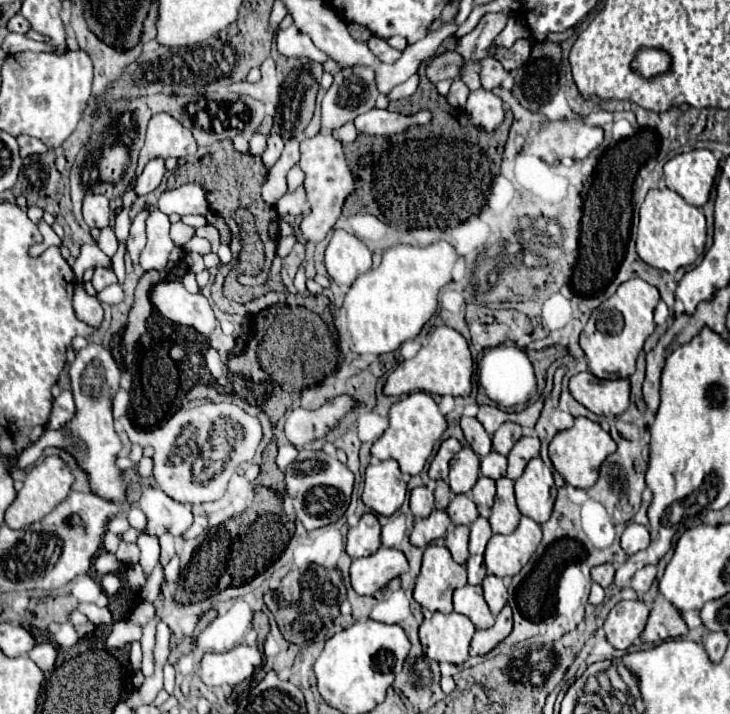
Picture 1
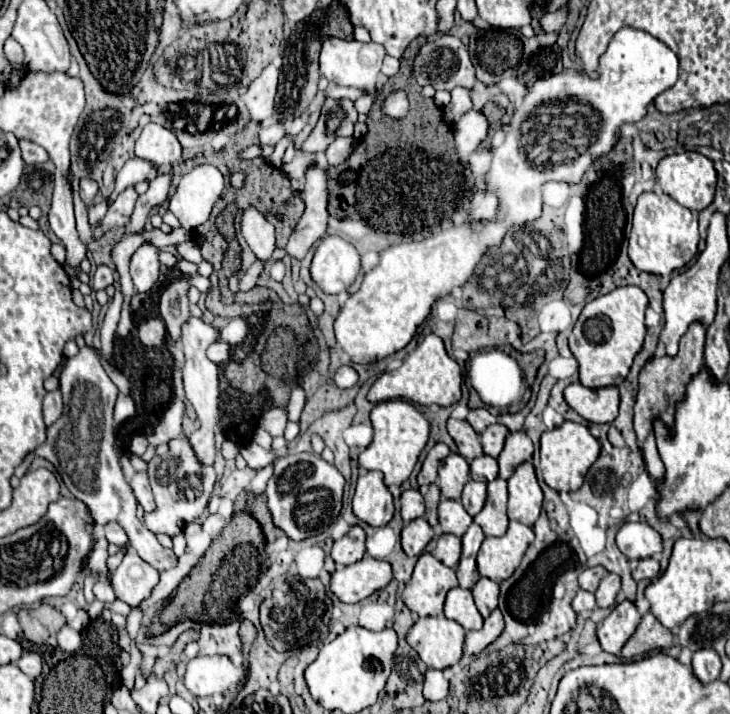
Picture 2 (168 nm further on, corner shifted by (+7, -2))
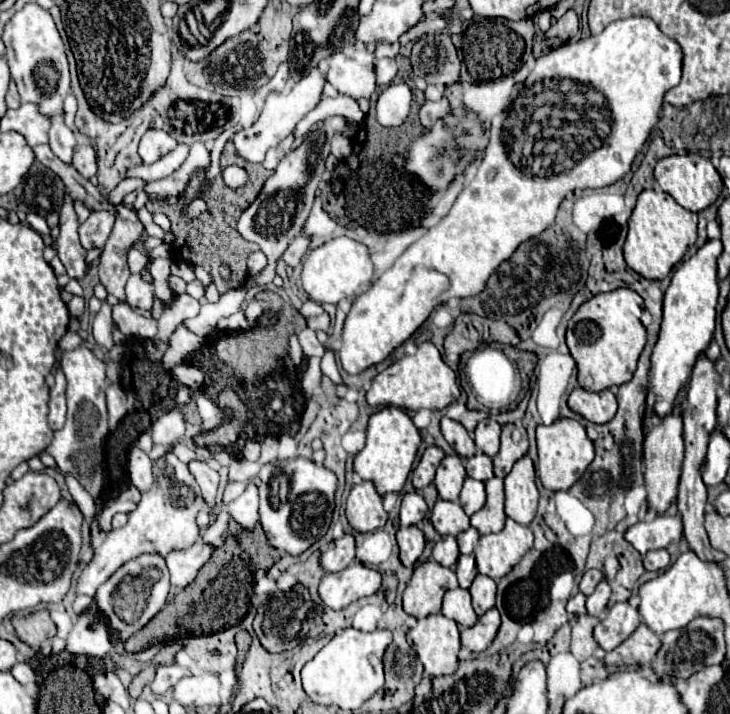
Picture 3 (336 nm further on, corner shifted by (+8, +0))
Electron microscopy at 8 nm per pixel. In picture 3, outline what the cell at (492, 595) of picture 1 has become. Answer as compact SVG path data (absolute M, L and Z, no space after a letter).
M478 574L476 580L470 586L470 594L472 594L472 604L478 616L482 616L486 610L494 608L494 600L496 600L496 582L490 576Z

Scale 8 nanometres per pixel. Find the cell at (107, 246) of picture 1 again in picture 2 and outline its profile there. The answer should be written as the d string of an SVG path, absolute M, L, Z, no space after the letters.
M133 158L129 160L121 172L117 174L117 184L115 184L115 190L109 198L109 204L117 198L117 194L121 194L125 188L129 186L135 186L137 182L151 182L153 178L157 176L157 166L141 160L141 158Z

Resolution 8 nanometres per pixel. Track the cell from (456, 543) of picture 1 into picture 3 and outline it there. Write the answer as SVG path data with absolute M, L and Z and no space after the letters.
M442 536L436 544L434 544L434 550L432 550L432 556L438 564L446 566L446 568L452 568L460 556L458 552L458 542L454 536Z

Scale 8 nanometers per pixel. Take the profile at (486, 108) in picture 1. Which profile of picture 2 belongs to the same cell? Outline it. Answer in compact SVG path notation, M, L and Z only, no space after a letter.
M469 110L455 126L453 130L455 136L455 148L457 148L457 156L459 162L465 166L467 158L471 152L475 152L475 148L485 140L487 136L487 118L481 112Z

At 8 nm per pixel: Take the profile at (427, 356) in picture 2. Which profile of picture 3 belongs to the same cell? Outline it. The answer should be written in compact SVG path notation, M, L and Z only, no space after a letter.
M422 342L414 356L404 356L374 378L366 400L370 406L398 406L416 412L420 408L442 410L458 396L460 388L456 382L456 372L442 360L442 354L432 342Z

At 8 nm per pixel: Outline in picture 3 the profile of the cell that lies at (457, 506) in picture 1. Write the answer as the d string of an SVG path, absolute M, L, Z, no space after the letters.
M438 500L430 514L430 520L440 534L458 536L460 532L470 528L470 518L466 516L466 512L460 508L458 502Z

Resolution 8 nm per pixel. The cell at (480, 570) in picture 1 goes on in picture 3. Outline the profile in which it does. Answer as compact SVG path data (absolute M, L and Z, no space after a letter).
M460 556L458 564L456 564L456 576L458 576L458 582L460 582L460 588L470 588L472 580L476 578L478 570L476 570L476 562L474 562L474 556Z

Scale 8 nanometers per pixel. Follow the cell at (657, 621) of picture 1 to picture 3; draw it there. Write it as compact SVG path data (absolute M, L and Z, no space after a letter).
M640 624L630 638L626 638L616 650L604 656L606 664L640 664L648 666L660 650L660 636L656 636L646 624Z

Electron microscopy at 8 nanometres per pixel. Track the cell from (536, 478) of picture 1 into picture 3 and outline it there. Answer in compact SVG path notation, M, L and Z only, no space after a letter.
M522 456L510 474L504 478L506 488L506 516L518 524L530 524L538 508L538 488L534 484L534 464L530 456Z

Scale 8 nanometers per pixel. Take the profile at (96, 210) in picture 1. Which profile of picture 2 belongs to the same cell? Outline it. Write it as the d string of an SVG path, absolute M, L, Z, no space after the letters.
M81 178L81 198L85 204L93 204L93 198L97 194L97 182L91 178Z

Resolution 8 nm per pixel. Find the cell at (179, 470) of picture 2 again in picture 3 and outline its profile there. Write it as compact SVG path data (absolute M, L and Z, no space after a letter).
M166 454L154 462L154 480L156 482L152 490L142 494L142 500L136 510L128 514L128 524L106 534L102 544L96 546L92 562L84 568L78 580L78 594L94 594L98 586L106 582L124 562L144 552L158 552L166 556L174 548L188 548L198 542L200 534L196 526L196 514L202 510L204 498L188 466L180 462L174 454Z

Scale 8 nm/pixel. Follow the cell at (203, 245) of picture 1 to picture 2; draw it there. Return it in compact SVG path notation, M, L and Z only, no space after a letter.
M141 246L137 254L131 258L131 278L135 290L145 294L153 288L159 278L159 250L155 246Z

